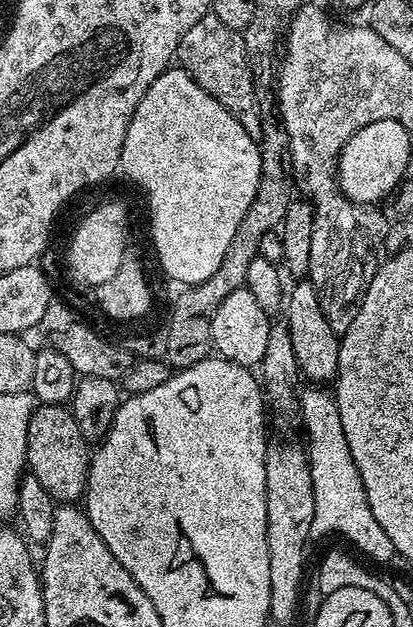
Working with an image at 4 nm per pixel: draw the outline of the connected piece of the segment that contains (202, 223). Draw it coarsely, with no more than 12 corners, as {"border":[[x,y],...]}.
{"border":[[170,67],[120,169],[165,275],[210,279],[258,191],[258,142]]}

